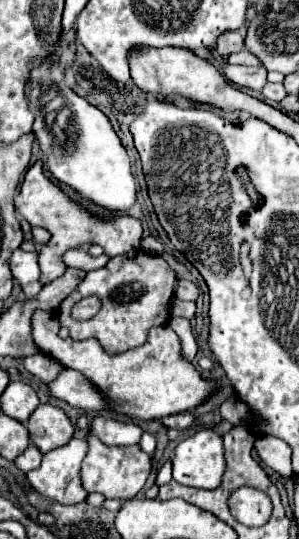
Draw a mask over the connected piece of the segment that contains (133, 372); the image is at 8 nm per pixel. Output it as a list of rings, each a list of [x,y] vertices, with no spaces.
[[[36,310],[32,314],[32,334],[42,352],[56,358],[64,368],[82,372],[92,384],[106,392],[112,410],[128,414],[130,418],[160,420],[170,414],[192,412],[220,388],[220,382],[204,380],[190,362],[182,360],[180,340],[170,326],[152,328],[146,344],[122,354],[106,354],[94,338],[82,342],[74,342],[72,338],[62,340],[58,330],[60,324],[52,312]]]

